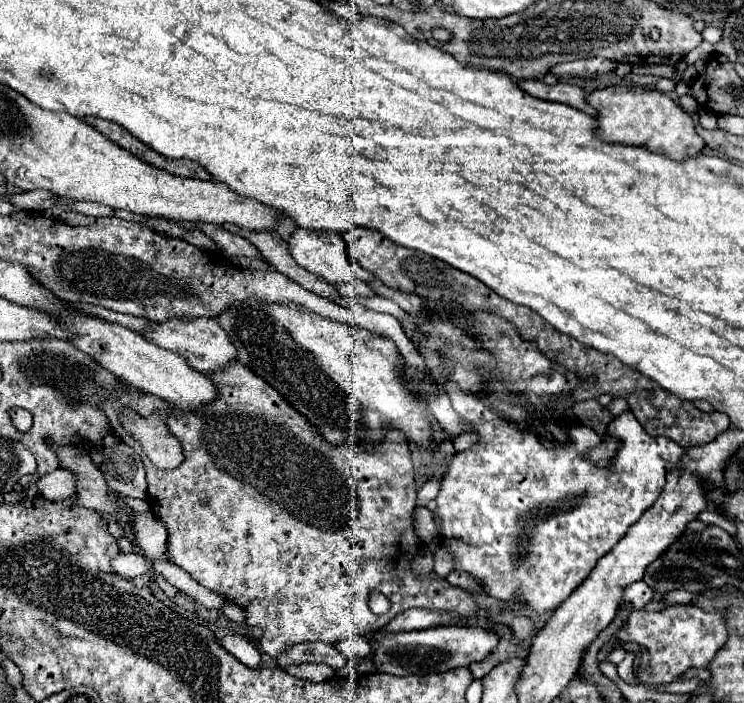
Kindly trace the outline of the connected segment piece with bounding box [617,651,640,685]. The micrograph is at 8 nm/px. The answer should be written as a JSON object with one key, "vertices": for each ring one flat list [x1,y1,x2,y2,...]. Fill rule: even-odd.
{"vertices":[[630,651,630,653,626,653,624,660,617,665,617,672,619,677,630,685,637,685,640,683,633,670,634,661,635,655,632,651]]}

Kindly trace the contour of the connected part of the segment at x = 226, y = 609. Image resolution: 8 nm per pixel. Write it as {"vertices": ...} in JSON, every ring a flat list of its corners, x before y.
{"vertices":[[226,603,226,605,222,607,222,612,234,622,242,623,245,621,245,612,237,605]]}

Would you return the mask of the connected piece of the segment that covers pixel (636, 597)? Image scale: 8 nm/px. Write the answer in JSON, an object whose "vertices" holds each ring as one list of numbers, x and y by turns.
{"vertices":[[644,581,628,585,628,589,624,591,624,601,630,601,634,605,634,609,644,607,646,603,652,601,652,597,648,597,648,585]]}

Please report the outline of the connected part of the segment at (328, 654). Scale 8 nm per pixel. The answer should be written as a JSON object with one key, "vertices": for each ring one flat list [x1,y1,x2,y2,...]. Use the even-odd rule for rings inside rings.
{"vertices":[[296,643,290,645,284,653,278,655,278,665,294,665,294,663,324,663,332,669,338,669,340,665,340,653,334,649,334,645,328,643]]}

